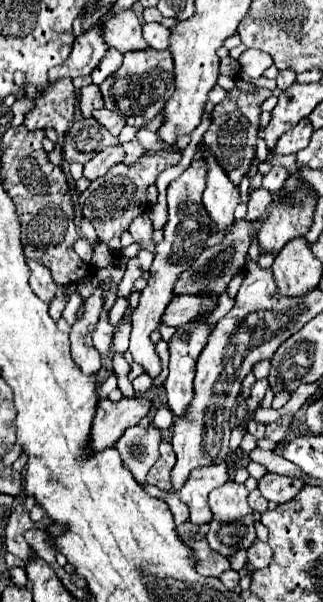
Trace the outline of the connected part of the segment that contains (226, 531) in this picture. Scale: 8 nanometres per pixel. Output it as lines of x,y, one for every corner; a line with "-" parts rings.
228,480
224,486
216,488
210,494
210,510
214,512
214,518
208,524
210,530
206,534
206,540
212,546
212,550
220,552
222,556
232,556
242,548
250,548
250,544
256,540
254,514
246,498
248,498
248,490
242,484
236,484
234,480

